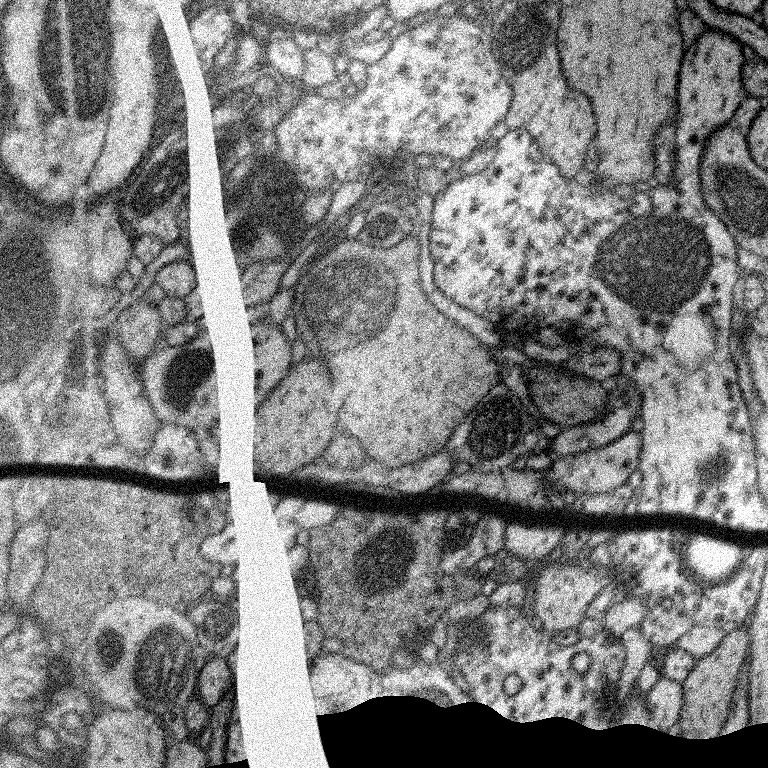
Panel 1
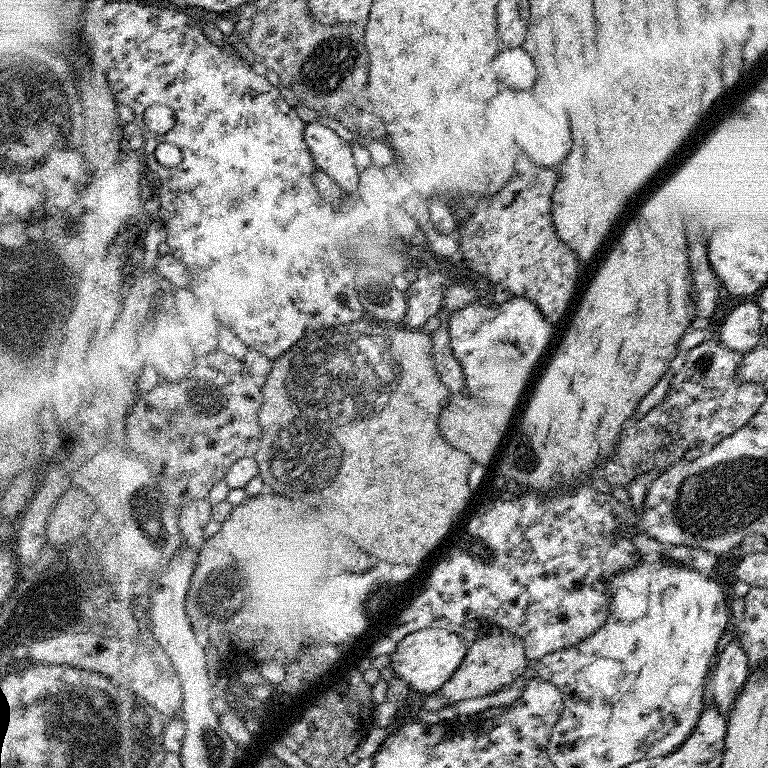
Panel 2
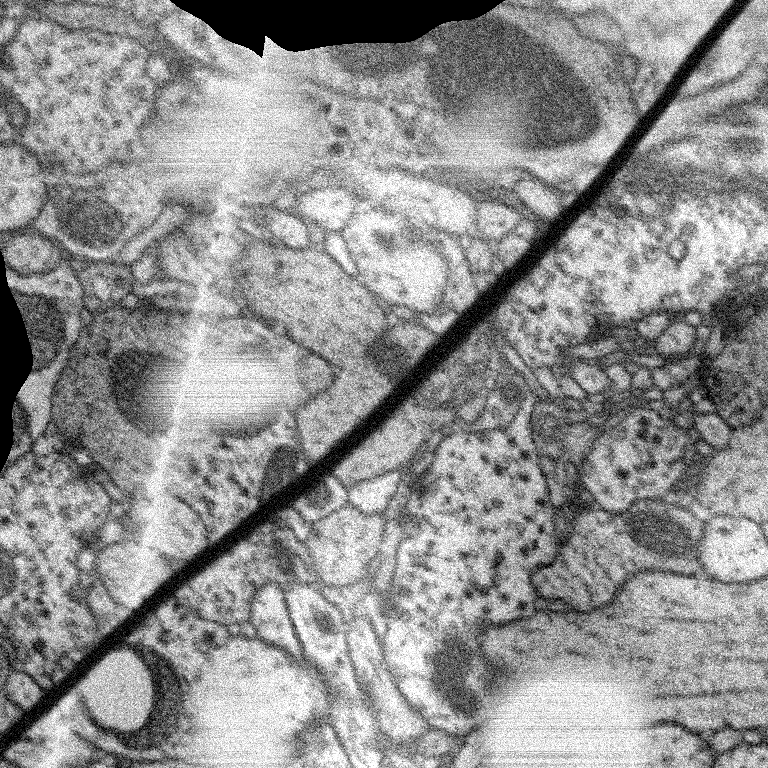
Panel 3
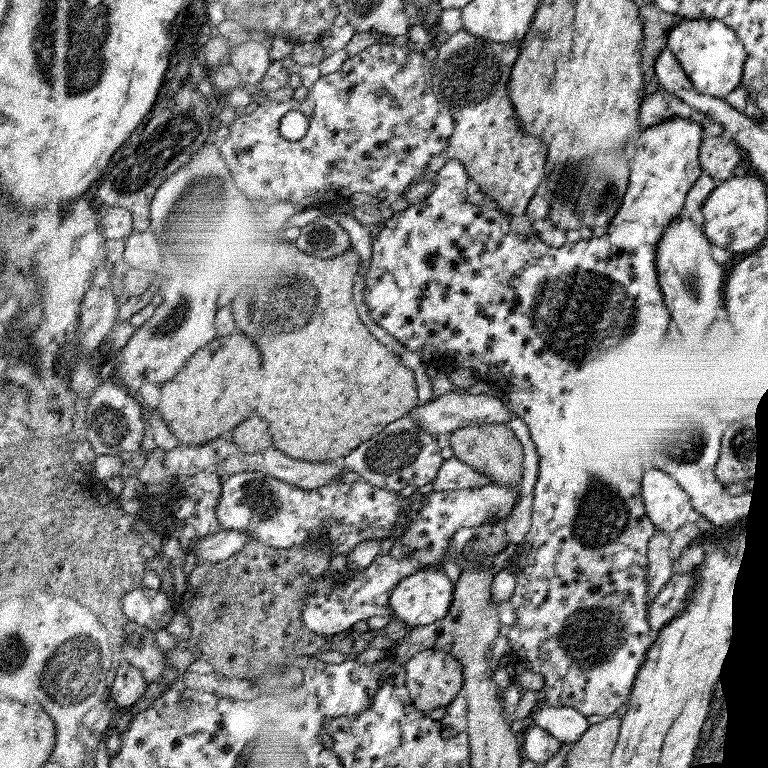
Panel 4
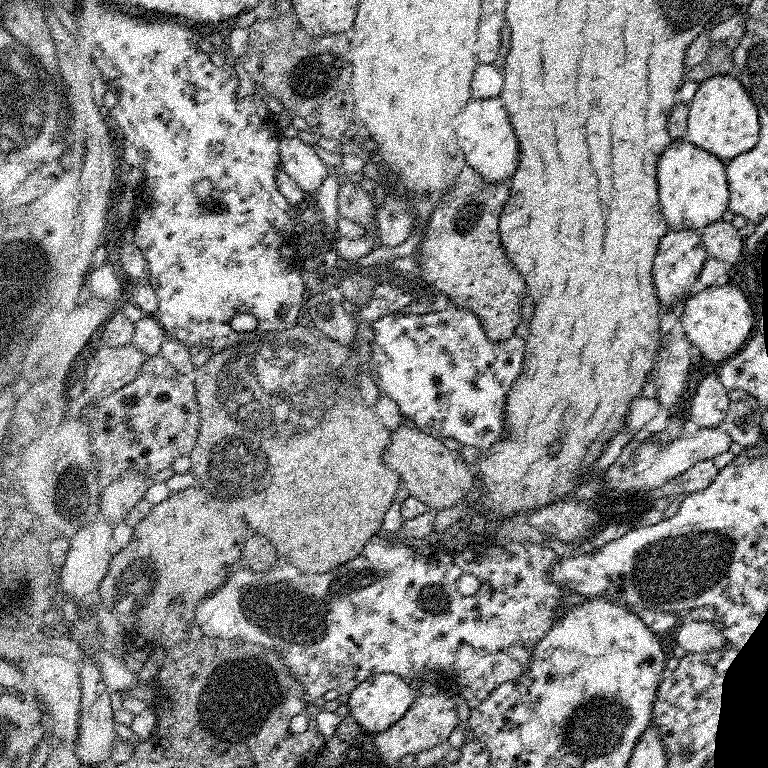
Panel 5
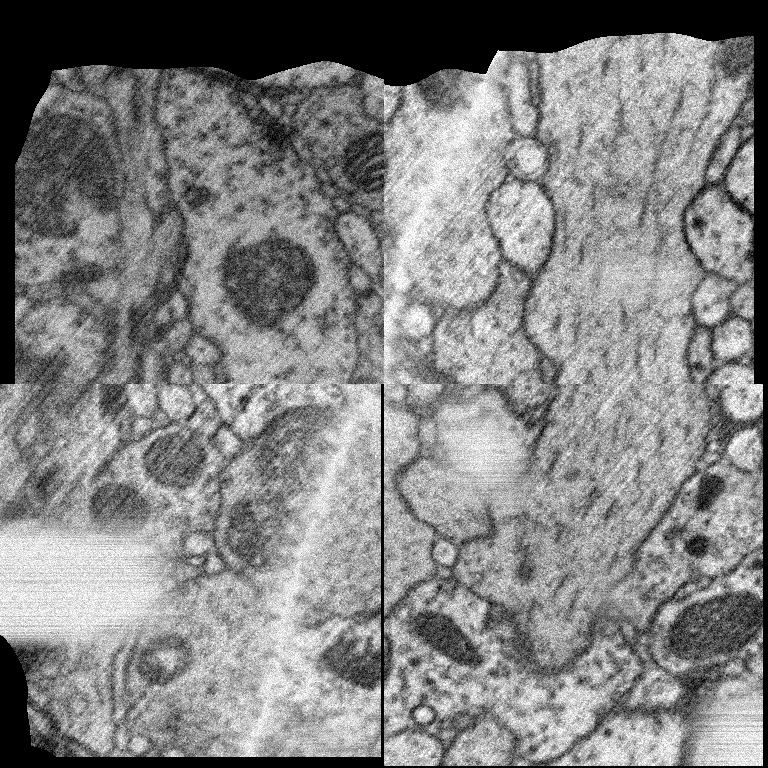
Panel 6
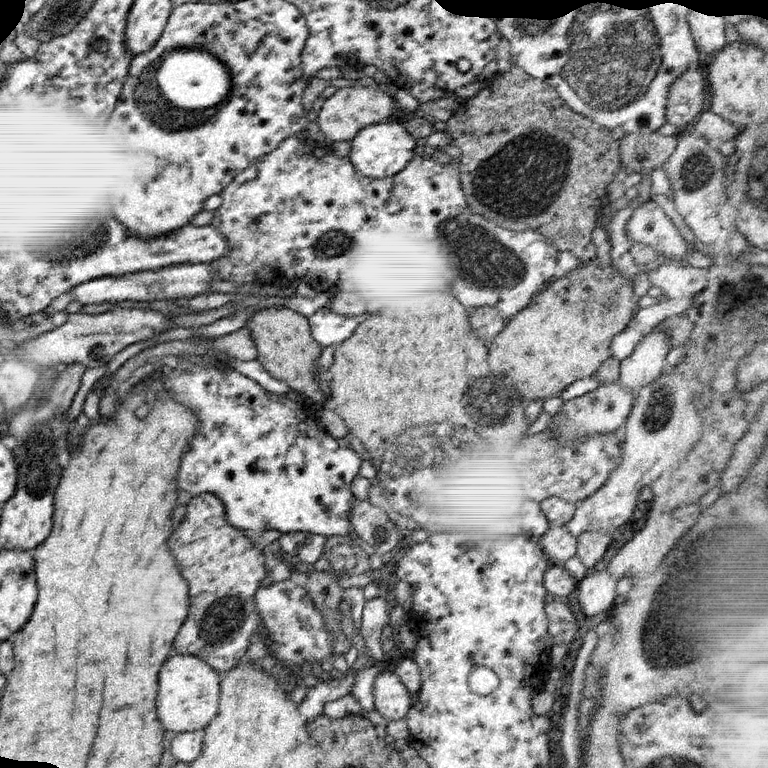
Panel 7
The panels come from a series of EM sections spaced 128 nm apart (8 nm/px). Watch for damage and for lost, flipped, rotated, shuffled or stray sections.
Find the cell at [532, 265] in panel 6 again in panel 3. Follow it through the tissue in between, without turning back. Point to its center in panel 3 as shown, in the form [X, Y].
[734, 551]

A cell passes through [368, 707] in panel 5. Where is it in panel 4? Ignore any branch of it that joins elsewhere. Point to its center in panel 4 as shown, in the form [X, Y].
[426, 597]

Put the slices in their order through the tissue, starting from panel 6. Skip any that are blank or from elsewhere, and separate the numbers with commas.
6, 2, 5, 7, 3, 1, 4

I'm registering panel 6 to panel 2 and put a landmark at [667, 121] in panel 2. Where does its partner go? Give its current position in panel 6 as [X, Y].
[648, 223]

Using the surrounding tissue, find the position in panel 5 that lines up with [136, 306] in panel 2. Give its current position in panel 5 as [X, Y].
[99, 299]

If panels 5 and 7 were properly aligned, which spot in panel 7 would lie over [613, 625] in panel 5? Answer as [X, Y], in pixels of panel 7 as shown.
[146, 184]

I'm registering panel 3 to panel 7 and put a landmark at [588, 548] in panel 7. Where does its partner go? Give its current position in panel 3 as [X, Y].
[505, 222]

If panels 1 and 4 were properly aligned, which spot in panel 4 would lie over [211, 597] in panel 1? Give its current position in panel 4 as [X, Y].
[131, 613]

